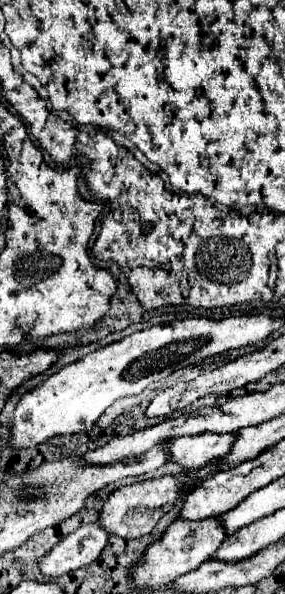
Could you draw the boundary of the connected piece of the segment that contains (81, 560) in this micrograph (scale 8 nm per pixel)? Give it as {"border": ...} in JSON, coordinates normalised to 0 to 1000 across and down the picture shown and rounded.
{"border":[[[302,882],[218,906],[161,936],[133,943],[133,953],[147,956],[154,970],[218,970],[344,943],[372,916],[379,896],[344,889],[344,882]]]}

